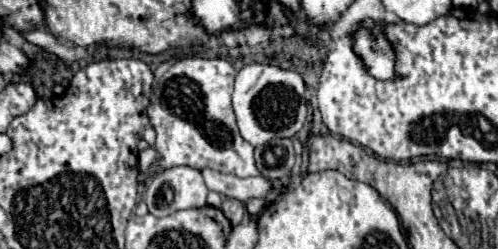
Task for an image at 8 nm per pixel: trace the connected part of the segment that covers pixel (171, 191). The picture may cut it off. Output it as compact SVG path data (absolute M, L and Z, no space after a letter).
M173 166L151 180L143 202L153 216L167 216L185 208L203 208L207 204L207 192L199 170Z

